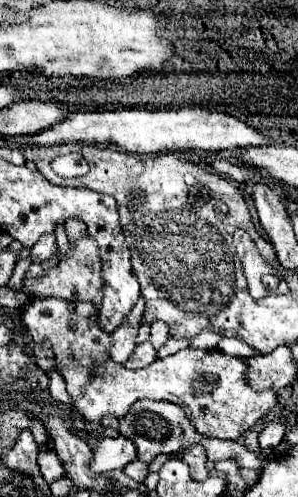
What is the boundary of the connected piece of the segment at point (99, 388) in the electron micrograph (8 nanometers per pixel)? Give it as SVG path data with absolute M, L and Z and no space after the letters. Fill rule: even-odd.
M43 299L43 301L31 301L27 307L21 309L19 317L25 329L29 331L35 345L49 343L57 361L57 371L63 375L67 383L67 393L73 399L73 407L81 413L81 417L89 423L101 423L105 415L113 415L121 419L127 409L139 401L139 399L155 399L155 401L171 401L183 407L185 415L195 425L197 433L205 437L217 437L217 439L231 439L241 437L241 431L247 431L253 427L259 419L263 419L269 409L275 405L275 391L255 391L247 383L247 363L243 357L225 355L219 349L195 349L185 347L183 351L169 355L165 359L155 359L151 365L143 369L127 369L123 363L115 363L109 357L111 349L111 335L99 327L98 314L95 305L91 303L67 303L61 299ZM85 311L91 311L89 317L85 317Z

